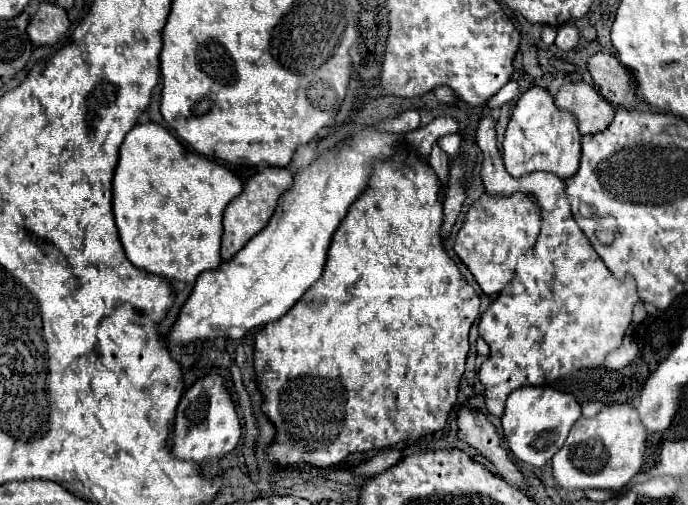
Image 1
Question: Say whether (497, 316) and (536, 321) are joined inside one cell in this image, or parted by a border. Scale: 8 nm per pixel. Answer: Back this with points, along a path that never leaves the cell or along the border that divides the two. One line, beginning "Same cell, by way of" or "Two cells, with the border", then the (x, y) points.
Same cell, by way of (505, 314), (516, 306)

